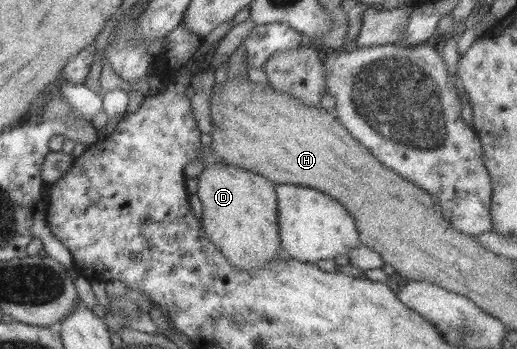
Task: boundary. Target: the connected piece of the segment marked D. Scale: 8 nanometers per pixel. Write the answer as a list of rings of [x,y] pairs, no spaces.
[[[215,163],[205,167],[199,175],[195,194],[201,202],[201,225],[205,235],[213,245],[216,245],[223,257],[233,263],[239,271],[257,271],[259,267],[280,259],[283,256],[279,242],[279,226],[277,226],[276,184],[268,179],[247,171],[243,167],[235,167],[227,163]]]

